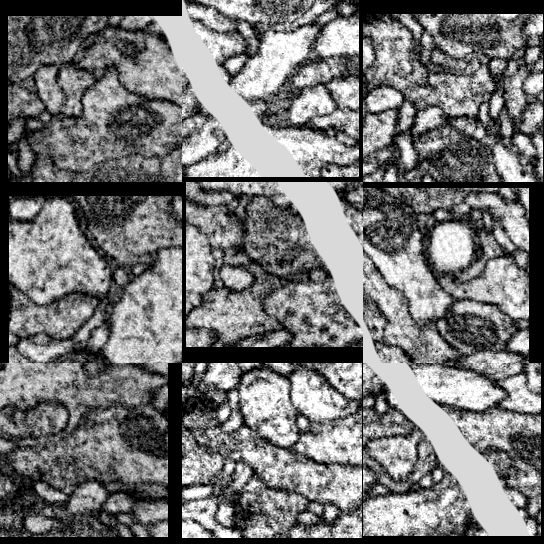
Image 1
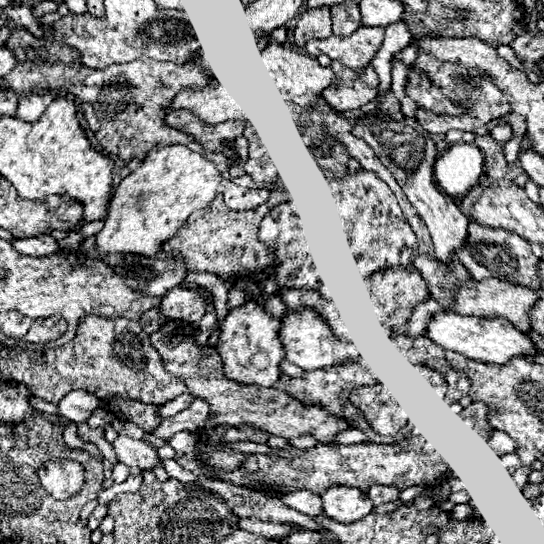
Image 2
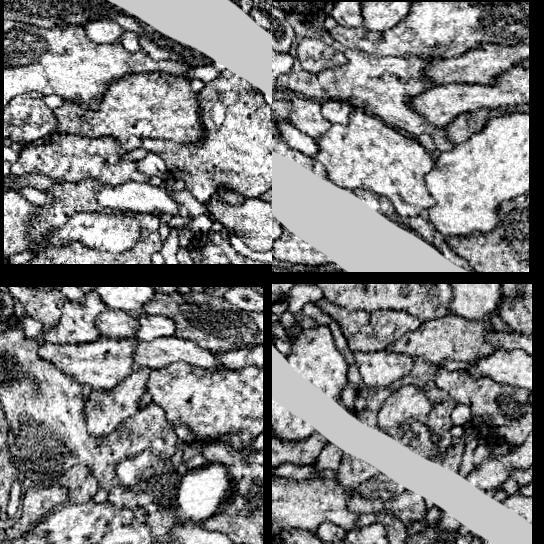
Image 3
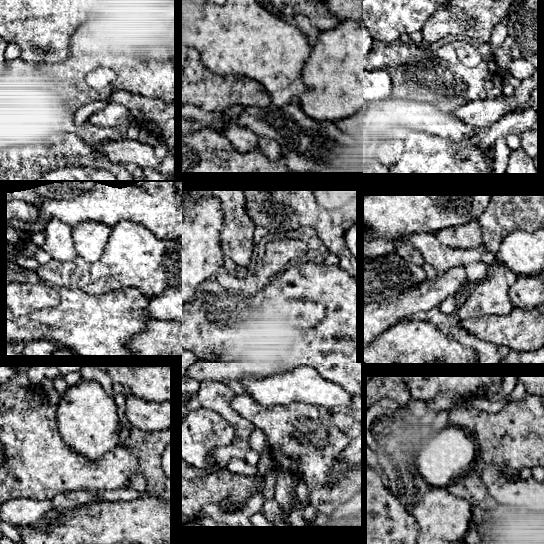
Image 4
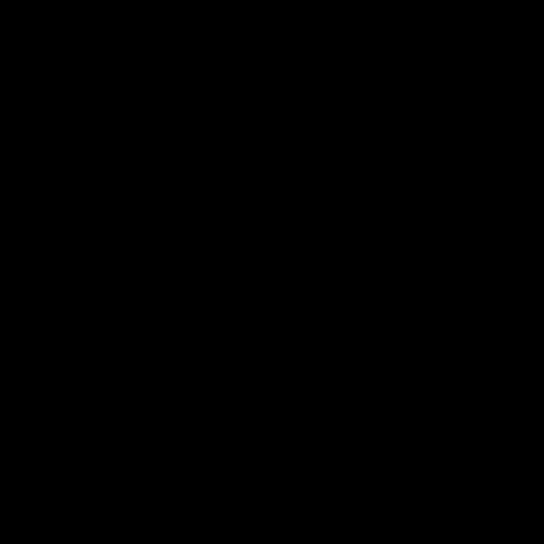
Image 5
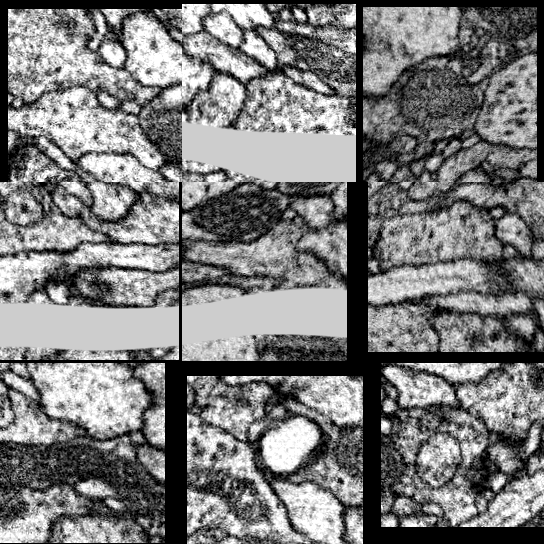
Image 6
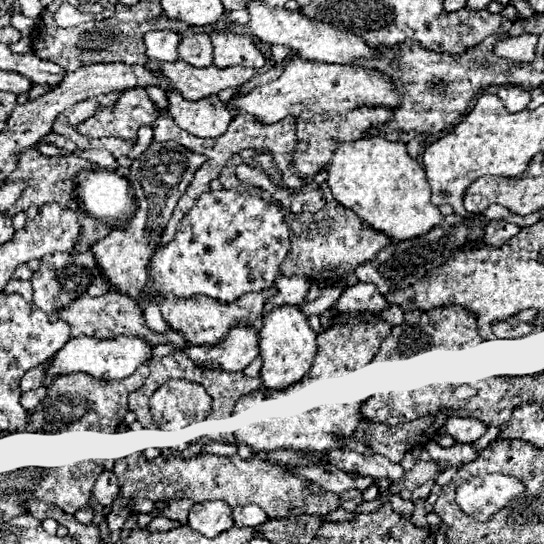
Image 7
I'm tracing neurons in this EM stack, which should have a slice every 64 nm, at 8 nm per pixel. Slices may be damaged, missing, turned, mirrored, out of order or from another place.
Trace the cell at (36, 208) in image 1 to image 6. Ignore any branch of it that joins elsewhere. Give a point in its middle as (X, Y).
(59, 293)

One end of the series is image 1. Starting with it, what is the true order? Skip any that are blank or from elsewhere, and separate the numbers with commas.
1, 2, 7, 4, 3, 6

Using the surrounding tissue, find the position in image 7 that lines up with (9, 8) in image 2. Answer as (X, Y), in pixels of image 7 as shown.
(542, 3)

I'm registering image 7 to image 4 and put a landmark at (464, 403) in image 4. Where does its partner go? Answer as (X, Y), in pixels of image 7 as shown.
(88, 151)

